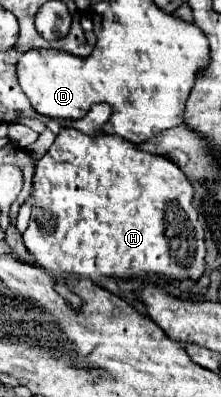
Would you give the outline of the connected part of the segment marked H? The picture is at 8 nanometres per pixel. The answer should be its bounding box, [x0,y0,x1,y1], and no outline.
[23,127,205,307]

